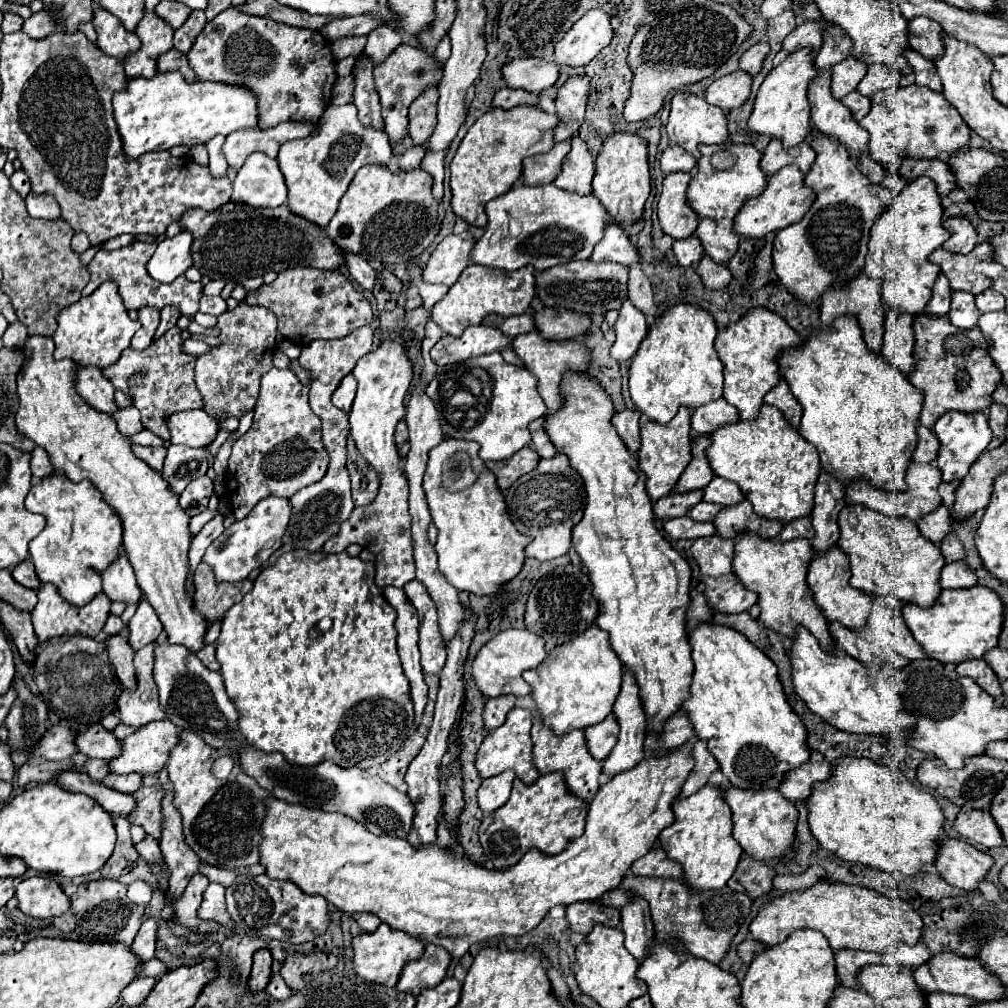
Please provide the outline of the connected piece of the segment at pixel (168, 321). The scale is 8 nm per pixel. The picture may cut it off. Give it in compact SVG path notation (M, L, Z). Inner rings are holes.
M172 307L162 309L162 311L160 311L160 325L158 325L156 333L154 333L154 339L160 339L160 337L164 335L164 331L168 331L170 327L174 327L178 317L180 317L180 315L178 315L178 311L174 311Z

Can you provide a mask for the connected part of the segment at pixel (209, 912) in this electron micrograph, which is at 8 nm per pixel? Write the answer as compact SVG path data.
M218 883L208 885L208 889L204 891L204 901L202 901L200 909L198 909L198 917L218 921L224 927L234 927L234 921L228 915L228 909L226 909L224 887L222 885L218 885Z

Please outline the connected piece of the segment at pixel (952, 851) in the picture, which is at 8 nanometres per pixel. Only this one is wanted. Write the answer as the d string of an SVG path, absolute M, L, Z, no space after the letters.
M940 839L936 855L938 875L960 889L976 889L992 867L992 857L960 839Z

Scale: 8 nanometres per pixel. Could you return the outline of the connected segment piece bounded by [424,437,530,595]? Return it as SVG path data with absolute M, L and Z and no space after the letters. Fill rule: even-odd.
M446 437L430 451L430 461L424 473L424 493L432 513L432 523L438 529L438 541L434 545L438 565L458 591L488 595L518 575L526 559L524 547L530 543L530 537L518 533L510 521L504 495L496 485L494 473L490 473L478 457L478 445L474 441ZM456 451L466 451L472 459L472 469L478 473L476 483L464 491L448 491L442 483L442 465Z

